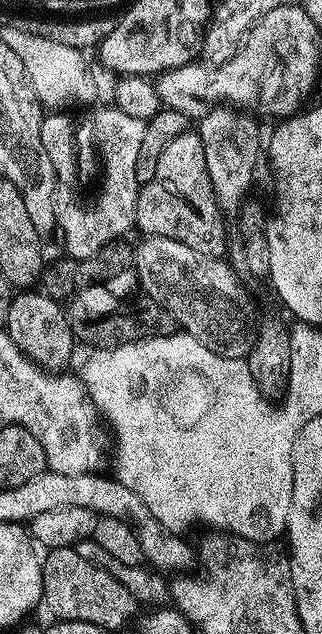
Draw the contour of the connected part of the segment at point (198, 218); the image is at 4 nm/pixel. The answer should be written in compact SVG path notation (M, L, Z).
M196 130L184 131L159 157L155 177L147 181L138 193L136 230L142 236L158 235L171 237L195 253L224 256L225 219L221 207L211 187L211 177L207 173L207 157L203 157L203 141Z

